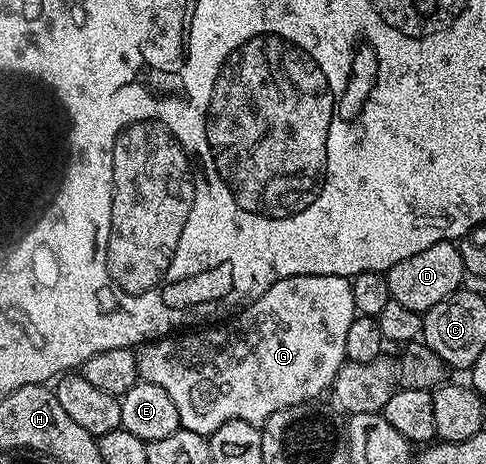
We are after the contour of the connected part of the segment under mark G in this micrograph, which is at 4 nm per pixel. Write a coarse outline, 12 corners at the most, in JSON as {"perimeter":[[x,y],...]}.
{"perimeter":[[289,276],[150,341],[138,375],[185,431],[329,393],[347,277]]}

